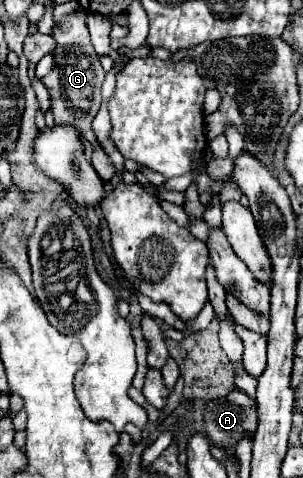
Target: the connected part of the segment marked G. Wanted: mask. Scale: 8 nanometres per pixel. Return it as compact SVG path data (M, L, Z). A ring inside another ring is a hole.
M65 16L65 18L55 22L53 38L57 42L55 68L45 78L41 78L41 82L47 86L49 94L53 96L55 124L71 124L71 126L75 126L85 136L85 140L89 140L91 146L93 146L93 154L91 154L93 168L97 170L97 174L103 180L111 180L115 176L117 168L111 164L105 148L101 146L101 142L97 140L97 136L91 130L91 120L95 118L95 114L99 112L99 106L101 106L101 84L105 80L105 70L101 68L99 56L97 56L97 52L91 46L87 24L85 24L83 18Z

